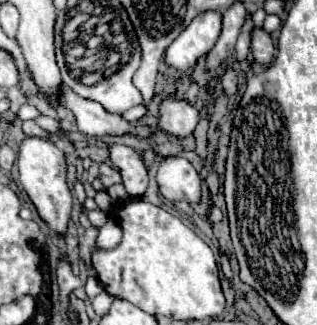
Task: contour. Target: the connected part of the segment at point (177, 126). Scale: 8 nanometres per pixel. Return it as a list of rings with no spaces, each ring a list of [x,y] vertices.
[[[174,95],[162,97],[158,131],[174,135],[176,139],[186,139],[188,135],[192,135],[198,119],[198,109],[190,107],[184,99],[176,99]]]

